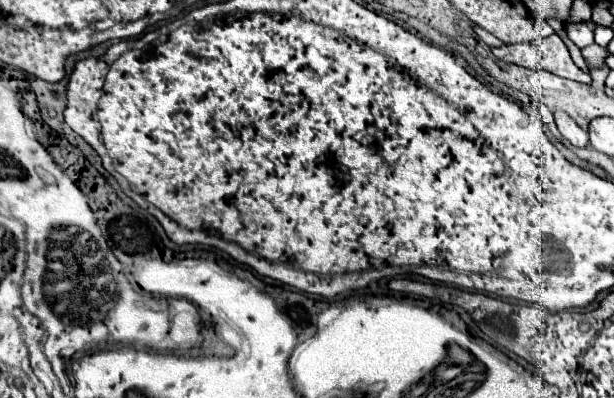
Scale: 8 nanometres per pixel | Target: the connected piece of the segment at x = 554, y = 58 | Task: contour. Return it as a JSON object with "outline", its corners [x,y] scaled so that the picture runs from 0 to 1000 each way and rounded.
{"outline":[[[897,85],[865,111],[829,111],[816,121],[800,121],[800,131],[813,151],[822,151],[842,166],[855,166],[868,176],[891,176],[914,196],[963,211],[963,186],[940,171],[940,161],[927,141],[927,126],[910,85]]]}

